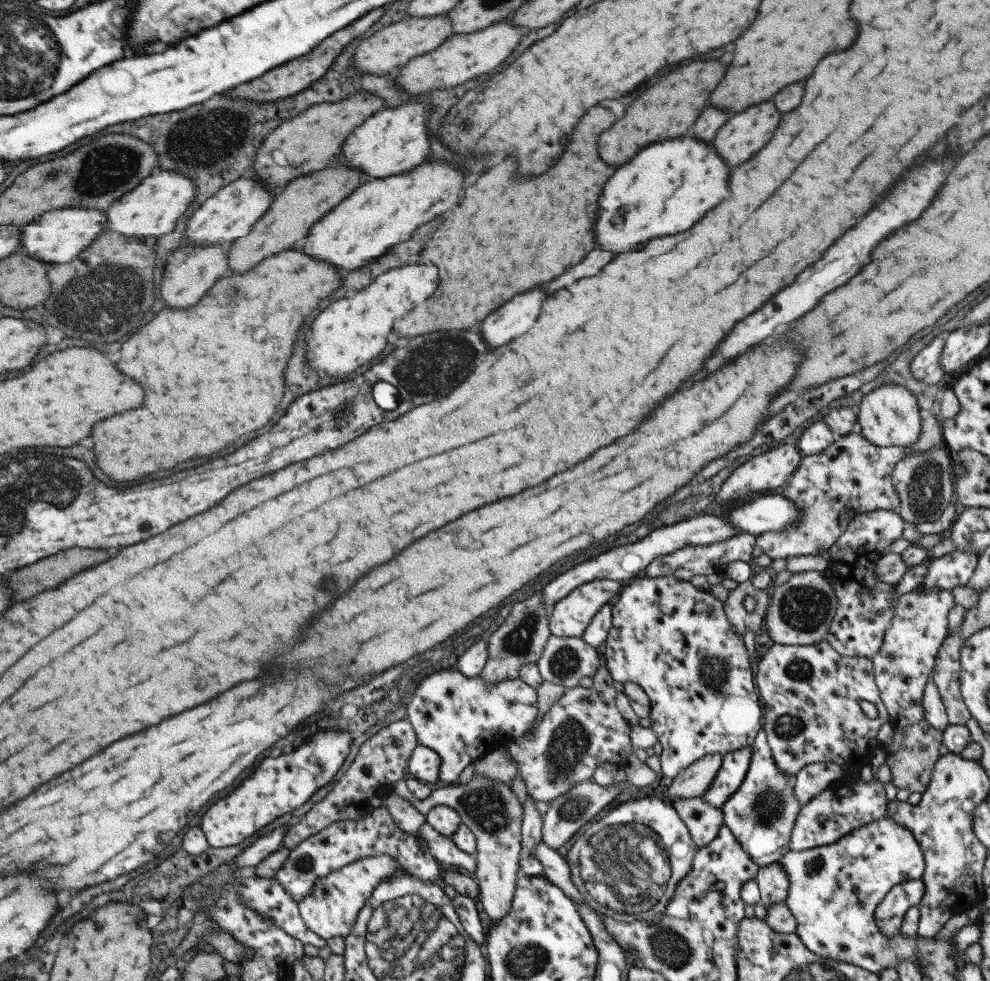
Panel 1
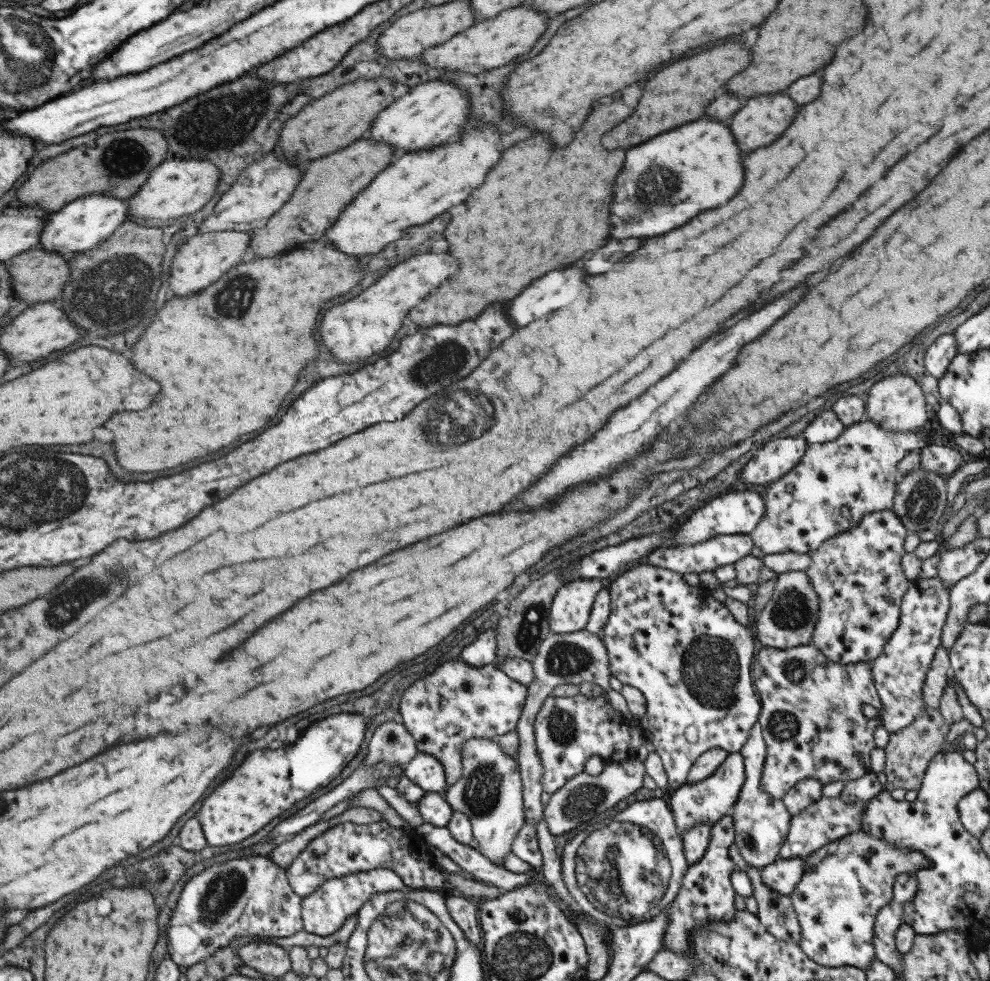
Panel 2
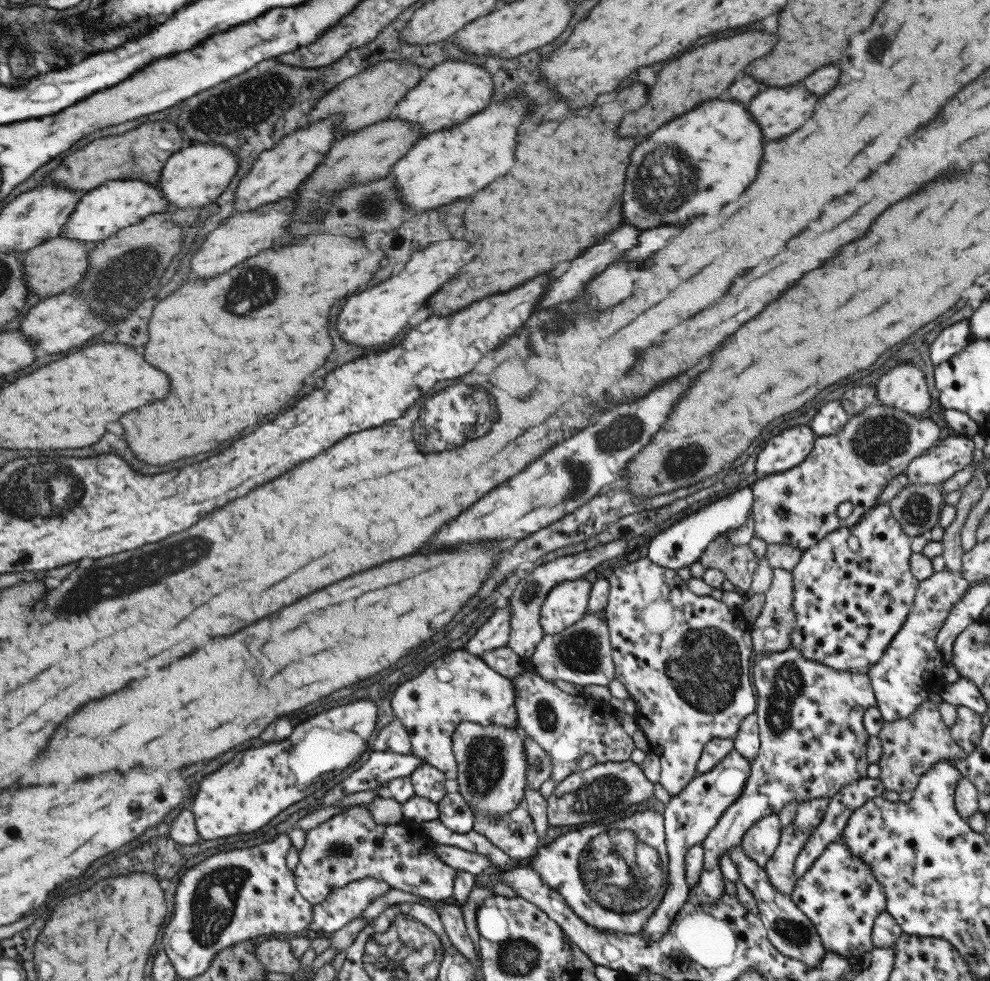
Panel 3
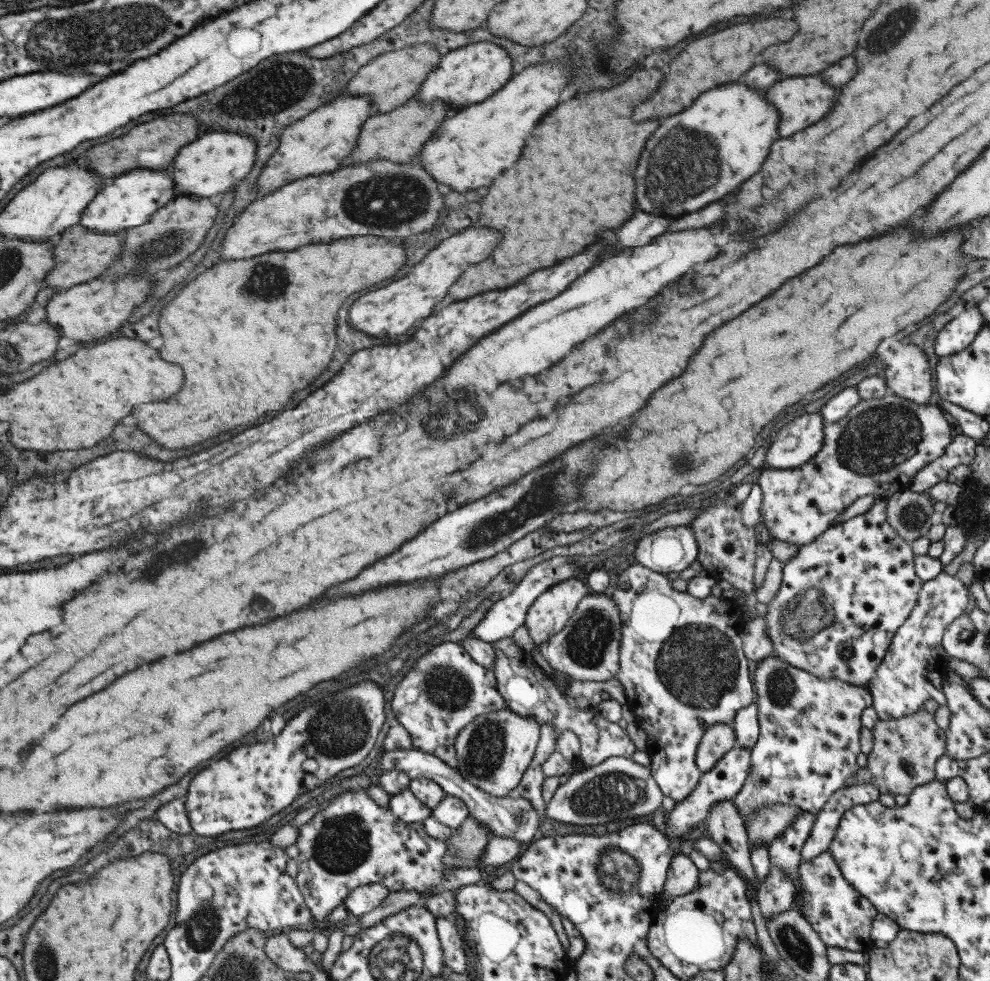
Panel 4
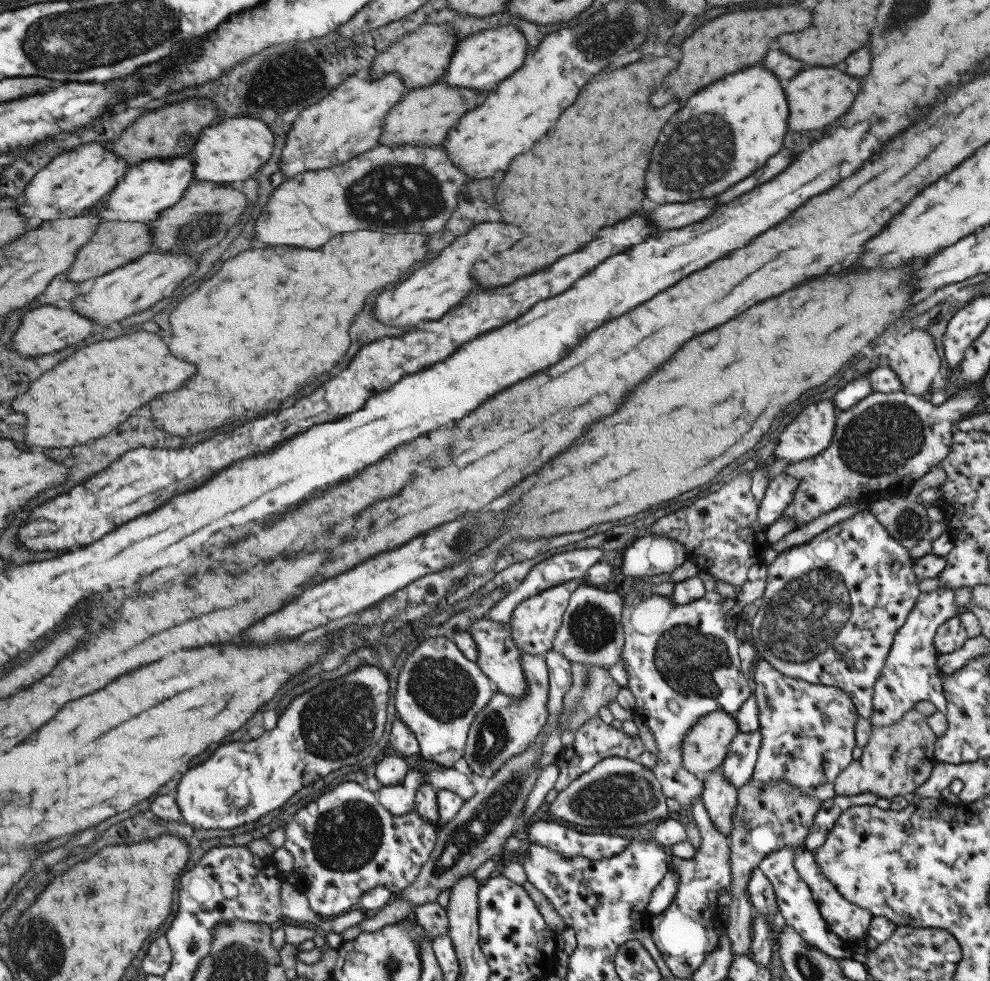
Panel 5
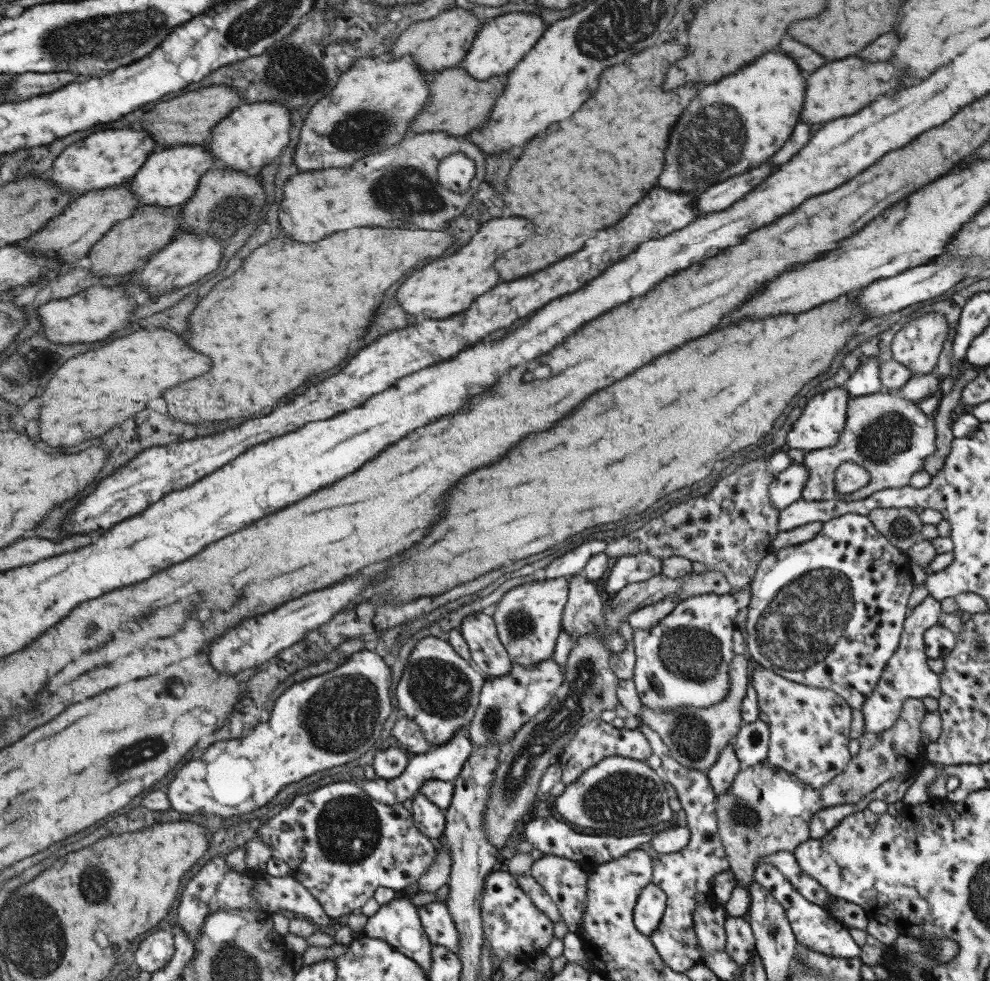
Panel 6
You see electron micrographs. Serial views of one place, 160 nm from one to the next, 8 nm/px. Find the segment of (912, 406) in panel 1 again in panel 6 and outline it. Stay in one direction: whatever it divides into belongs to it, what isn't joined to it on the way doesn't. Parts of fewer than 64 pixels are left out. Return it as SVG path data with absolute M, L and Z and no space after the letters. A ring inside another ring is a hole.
M928 312L909 322L915 328L915 338L905 338L905 325L895 335L890 344L891 359L906 366L912 374L924 375L936 366L948 326L940 312Z

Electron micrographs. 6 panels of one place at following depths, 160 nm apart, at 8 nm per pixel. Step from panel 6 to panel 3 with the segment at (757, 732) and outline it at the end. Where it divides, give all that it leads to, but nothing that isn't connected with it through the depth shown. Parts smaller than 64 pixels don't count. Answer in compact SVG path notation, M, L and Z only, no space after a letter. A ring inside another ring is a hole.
M735 749L728 752L713 768L703 774L695 775L675 796L671 796L664 804L664 845L667 858L665 861L666 888L657 908L649 916L638 935L645 935L656 941L667 930L675 913L686 902L690 892L685 882L684 854L694 844L700 842L715 826L721 813L729 806L743 790L748 777L750 762L743 758Z

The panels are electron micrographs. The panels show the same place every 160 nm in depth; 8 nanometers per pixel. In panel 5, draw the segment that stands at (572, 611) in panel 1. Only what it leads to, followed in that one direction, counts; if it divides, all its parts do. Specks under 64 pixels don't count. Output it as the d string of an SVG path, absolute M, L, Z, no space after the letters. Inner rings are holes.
M571 580L551 586L543 592L524 598L513 608L509 622L510 637L521 653L542 655L551 650L557 629L561 626L563 612L567 608L569 597L580 581Z

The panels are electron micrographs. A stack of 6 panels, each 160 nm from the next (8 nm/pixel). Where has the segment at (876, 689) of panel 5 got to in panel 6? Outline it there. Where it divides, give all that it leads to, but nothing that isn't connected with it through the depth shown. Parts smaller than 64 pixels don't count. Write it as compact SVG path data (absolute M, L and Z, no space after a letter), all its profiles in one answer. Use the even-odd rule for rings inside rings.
M928 594L906 615L898 647L887 660L873 692L867 695L860 708L863 715L863 732L878 733L887 730L897 720L902 704L907 699L927 698L927 696L936 699L940 696L938 675L925 664L927 658L924 653L923 634L931 626L937 625L941 613L940 602Z

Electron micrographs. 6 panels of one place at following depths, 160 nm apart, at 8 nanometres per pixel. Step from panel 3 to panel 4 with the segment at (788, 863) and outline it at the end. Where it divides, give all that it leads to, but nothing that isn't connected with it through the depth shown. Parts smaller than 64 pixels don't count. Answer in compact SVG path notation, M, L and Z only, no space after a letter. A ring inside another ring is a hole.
M771 866L765 880L759 884L756 892L752 892L759 906L763 920L778 912L792 908L794 886L790 876L778 866Z

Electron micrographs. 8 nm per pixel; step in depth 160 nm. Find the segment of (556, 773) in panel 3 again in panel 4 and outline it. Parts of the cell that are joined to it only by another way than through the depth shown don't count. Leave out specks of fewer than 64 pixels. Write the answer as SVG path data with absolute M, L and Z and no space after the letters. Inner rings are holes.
M511 637L492 642L494 661L492 662L493 677L497 683L497 692L503 697L507 708L522 717L533 717L538 726L551 723L556 732L556 739L563 730L571 730L579 741L577 768L591 768L609 757L631 758L636 748L625 729L617 723L609 722L596 710L571 709L565 703L564 696L554 687L554 680L545 677L543 671L535 664L530 651L519 648Z

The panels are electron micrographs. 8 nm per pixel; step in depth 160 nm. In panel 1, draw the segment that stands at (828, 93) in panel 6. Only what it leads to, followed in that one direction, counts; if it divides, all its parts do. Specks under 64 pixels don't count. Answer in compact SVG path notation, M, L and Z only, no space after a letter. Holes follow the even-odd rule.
M773 102L753 104L751 108L731 116L717 130L712 145L727 164L741 164L771 138L777 122L779 112Z

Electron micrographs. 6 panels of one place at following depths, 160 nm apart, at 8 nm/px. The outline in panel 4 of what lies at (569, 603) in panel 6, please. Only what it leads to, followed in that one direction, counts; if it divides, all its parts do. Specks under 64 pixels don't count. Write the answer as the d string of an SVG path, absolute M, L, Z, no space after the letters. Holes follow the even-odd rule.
M589 592L579 600L565 626L537 647L547 664L553 670L557 669L565 678L583 682L605 682L615 678L618 671L620 628L619 614L613 599L603 593Z

